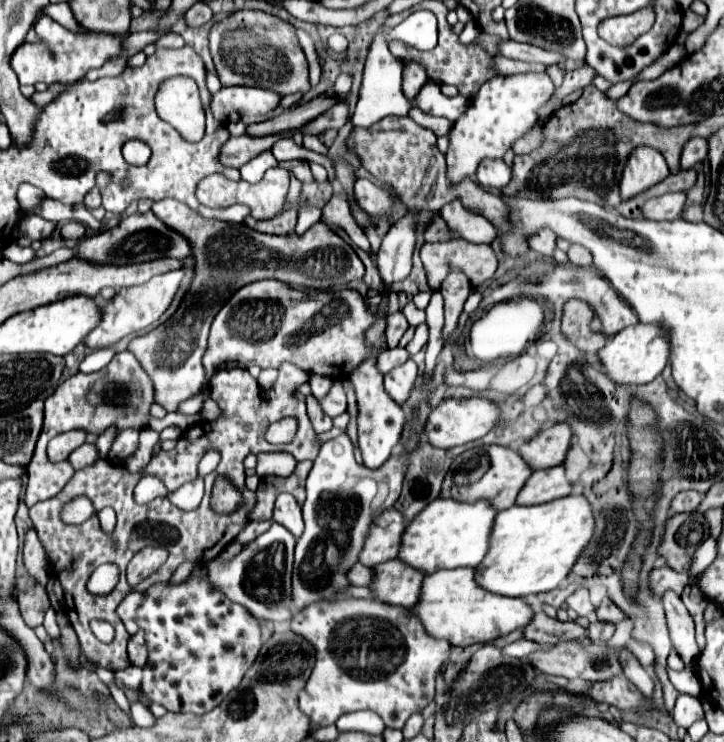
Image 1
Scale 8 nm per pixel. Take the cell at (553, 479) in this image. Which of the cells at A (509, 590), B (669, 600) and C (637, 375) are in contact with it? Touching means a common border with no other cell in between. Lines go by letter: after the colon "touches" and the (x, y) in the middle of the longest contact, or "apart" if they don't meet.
A: touches (544, 502)
B: apart
C: apart

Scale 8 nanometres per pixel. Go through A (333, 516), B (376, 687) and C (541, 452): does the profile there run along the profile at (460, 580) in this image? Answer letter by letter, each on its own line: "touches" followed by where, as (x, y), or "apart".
A: apart
B: touches (426, 631)
C: apart

